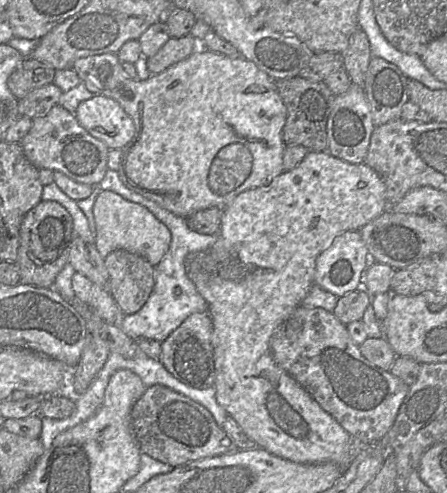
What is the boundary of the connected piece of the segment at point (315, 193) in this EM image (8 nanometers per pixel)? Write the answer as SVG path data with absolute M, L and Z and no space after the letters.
M309 151L295 168L282 172L268 185L249 189L237 195L229 205L222 209L221 225L216 242L208 249L188 254L184 260L186 275L207 301L208 313L212 319L216 400L228 415L237 422L249 439L254 441L259 448L275 456L300 464L333 462L341 466L348 466L352 461L353 438L329 413L320 407L295 379L275 363L270 351L270 341L276 330L301 305L311 286L314 284L315 263L320 253L326 249L337 235L349 230L360 230L364 225L382 214L387 208L386 186L380 175L374 169L365 163L349 163L331 155L328 151Z

